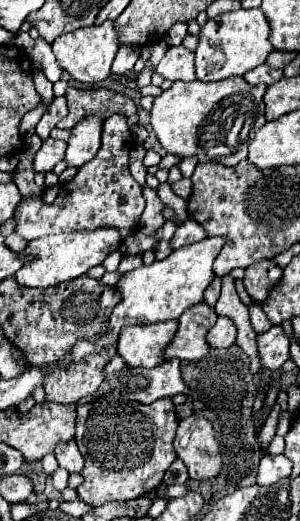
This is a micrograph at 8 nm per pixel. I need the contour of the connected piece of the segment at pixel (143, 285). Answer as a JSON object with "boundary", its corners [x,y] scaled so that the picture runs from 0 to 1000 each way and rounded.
{"boundary":[[[693,453],[673,464],[647,464],[647,468],[573,480],[573,488],[547,499],[520,499],[500,511],[467,511],[440,522],[420,522],[407,530],[407,537],[387,545],[400,564],[407,564],[407,580],[380,591],[380,599],[367,607],[373,637],[347,641],[347,645],[327,645],[307,656],[260,653],[247,672],[200,695],[200,702],[220,702],[240,691],[267,695],[280,683],[327,679],[360,660],[387,660],[393,637],[413,626],[513,622],[513,618],[540,618],[540,614],[593,614],[613,595],[627,595],[647,583],[667,583],[680,576],[680,557],[700,549],[700,541],[713,534],[707,507],[713,507],[713,499],[733,488],[747,468],[753,468],[753,457]]]}

